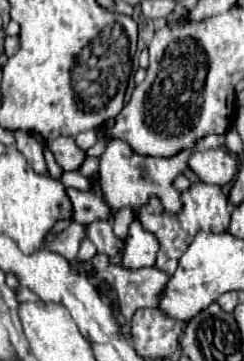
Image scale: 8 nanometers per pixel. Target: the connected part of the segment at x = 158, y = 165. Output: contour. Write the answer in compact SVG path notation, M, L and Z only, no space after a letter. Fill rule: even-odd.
M209 136L197 142L191 150L181 150L181 154L173 158L141 158L139 154L133 154L129 144L123 140L111 140L107 144L107 150L101 156L101 166L99 166L99 184L103 188L107 204L113 208L113 214L123 208L131 206L137 214L137 210L149 200L149 196L159 196L165 212L177 212L181 210L181 198L179 192L173 188L173 180L187 168L187 158L193 154L193 150L209 150L209 148L223 148L225 146L225 136Z

